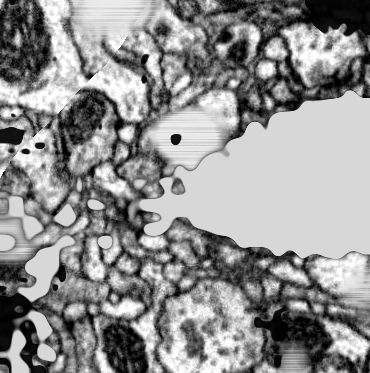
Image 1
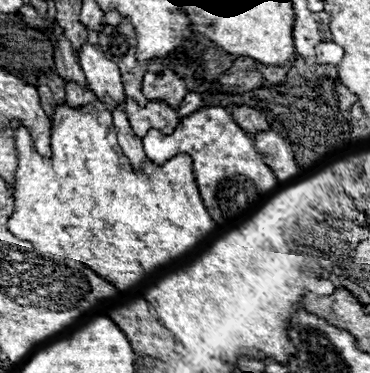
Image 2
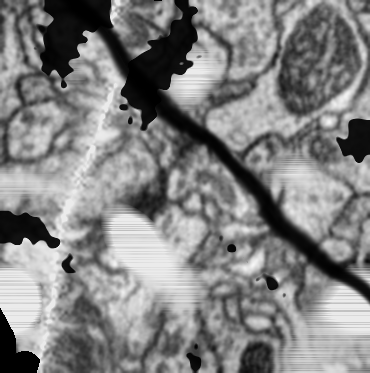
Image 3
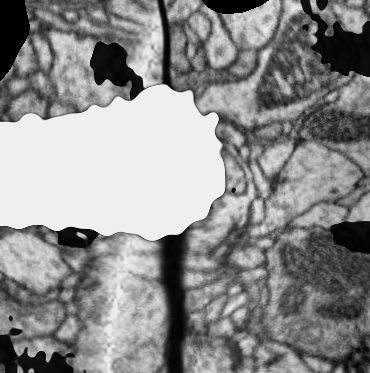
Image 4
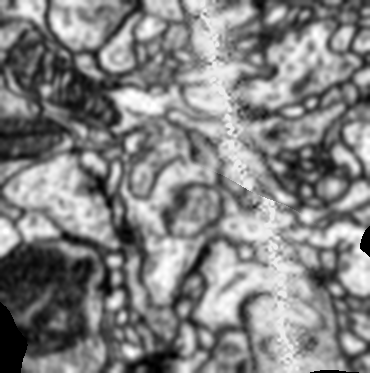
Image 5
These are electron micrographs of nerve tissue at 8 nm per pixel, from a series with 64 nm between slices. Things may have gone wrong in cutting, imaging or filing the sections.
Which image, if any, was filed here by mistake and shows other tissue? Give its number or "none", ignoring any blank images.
2

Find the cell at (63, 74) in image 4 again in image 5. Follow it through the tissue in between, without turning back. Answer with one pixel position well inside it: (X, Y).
(301, 52)

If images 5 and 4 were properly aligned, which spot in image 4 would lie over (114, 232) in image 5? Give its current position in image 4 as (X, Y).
(259, 220)

